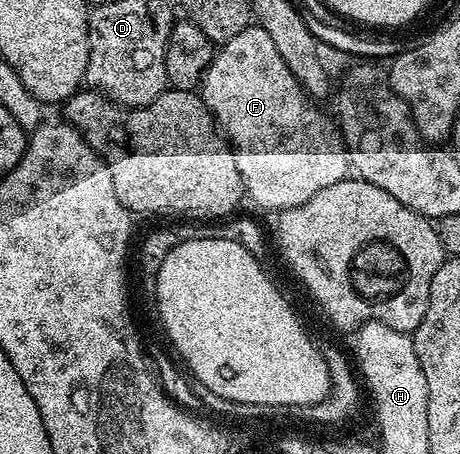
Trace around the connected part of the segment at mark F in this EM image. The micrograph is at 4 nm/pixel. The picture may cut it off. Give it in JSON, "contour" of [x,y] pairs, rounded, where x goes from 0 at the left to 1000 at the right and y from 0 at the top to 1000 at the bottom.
{"contour":[[[559,53],[533,59],[507,79],[507,88],[470,108],[467,126],[441,167],[437,214],[511,333],[535,434],[548,436],[559,452],[613,467],[646,449],[663,449],[663,441],[689,432],[698,414],[715,414],[715,405],[733,405],[757,390],[759,341],[730,271],[693,251],[689,236],[667,233],[670,209],[650,192],[637,159],[628,159],[628,141],[611,132],[611,115],[602,115],[593,88],[585,88],[585,70]]]}

